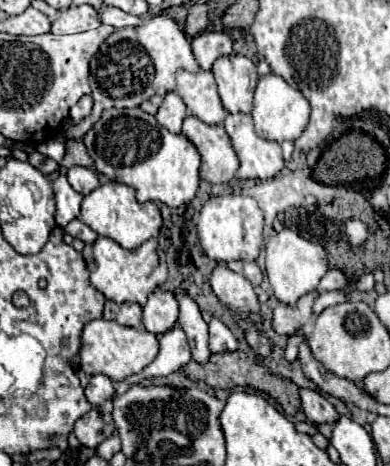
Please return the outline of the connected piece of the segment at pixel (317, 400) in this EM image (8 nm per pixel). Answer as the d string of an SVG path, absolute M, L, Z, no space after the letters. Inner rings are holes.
M300 389L300 399L302 399L302 409L304 409L304 413L306 413L306 417L308 417L310 423L320 425L320 423L332 423L332 421L336 421L338 411L318 391Z

